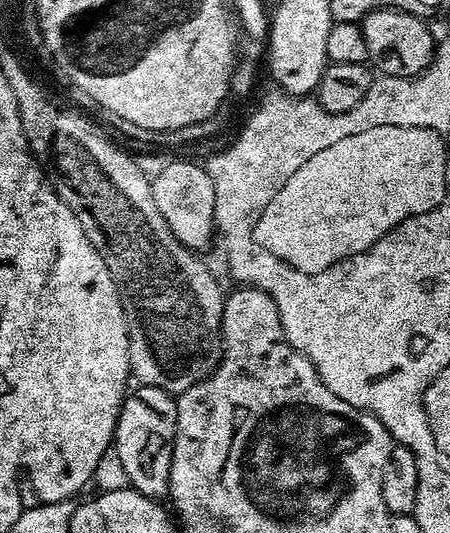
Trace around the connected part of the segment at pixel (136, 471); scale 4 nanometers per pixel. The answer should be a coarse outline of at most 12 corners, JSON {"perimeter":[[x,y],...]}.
{"perimeter":[[127,393],[114,445],[131,487],[170,488],[175,397]]}

